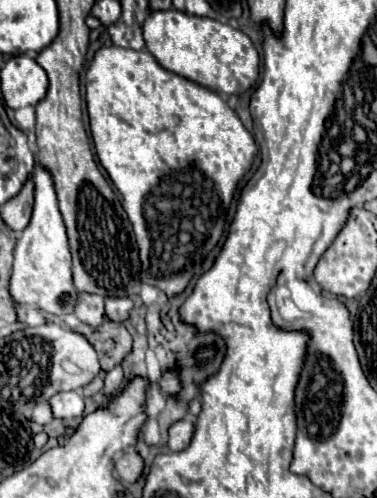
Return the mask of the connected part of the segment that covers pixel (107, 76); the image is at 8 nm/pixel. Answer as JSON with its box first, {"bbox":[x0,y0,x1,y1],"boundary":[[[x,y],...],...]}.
{"bbox":[86,46,256,298],"boundary":[[[108,46],[108,48],[100,48],[92,60],[92,64],[88,66],[86,72],[86,104],[88,104],[88,116],[90,116],[90,132],[94,138],[94,151],[100,164],[104,166],[104,170],[108,172],[110,180],[114,182],[114,186],[118,188],[118,192],[122,194],[122,208],[126,210],[134,234],[136,234],[136,242],[138,242],[138,254],[140,254],[140,262],[142,262],[142,270],[140,270],[140,282],[142,284],[150,284],[158,290],[162,290],[168,298],[180,294],[186,290],[186,286],[190,284],[190,280],[194,276],[200,274],[202,264],[206,260],[206,256],[216,248],[218,240],[224,234],[224,226],[226,226],[226,212],[230,208],[230,202],[234,198],[236,186],[242,180],[242,176],[250,170],[254,156],[256,156],[256,144],[252,134],[242,126],[240,118],[236,116],[234,110],[228,108],[228,104],[220,98],[220,94],[190,82],[178,74],[172,74],[168,70],[164,70],[154,56],[148,50],[132,50],[132,48],[120,48],[120,46]]]}

